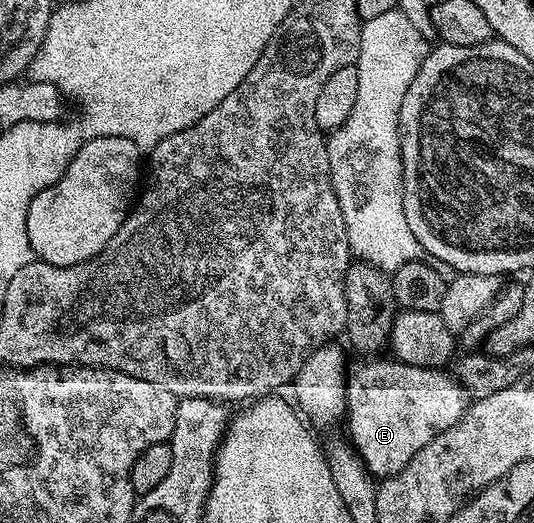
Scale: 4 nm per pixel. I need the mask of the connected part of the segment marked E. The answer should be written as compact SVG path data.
M364 357L356 363L347 368L346 371L346 419L348 417L348 435L351 446L354 448L357 455L360 456L360 462L367 468L369 476L387 477L396 475L401 469L406 466L410 460L415 457L419 451L426 446L431 439L438 437L438 433L442 433L446 429L450 429L450 425L454 425L468 410L470 406L470 396L464 390L464 386L456 382L451 374L447 375L447 370L437 369L434 367L419 367L418 365L406 365L405 363L397 361L395 358L387 357L388 359L380 359L384 357Z

